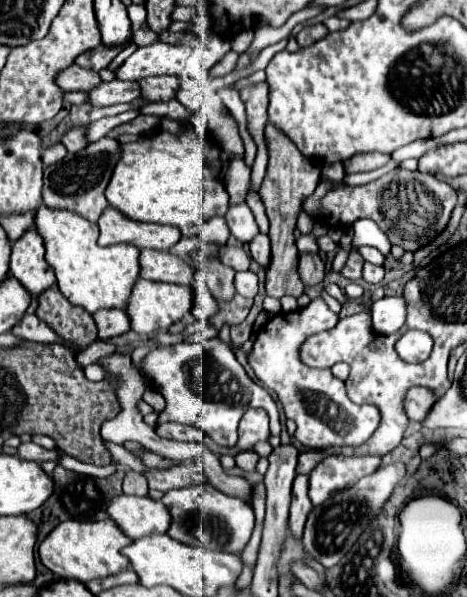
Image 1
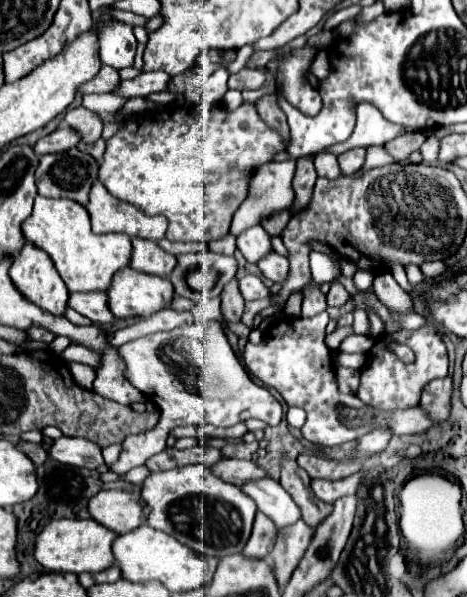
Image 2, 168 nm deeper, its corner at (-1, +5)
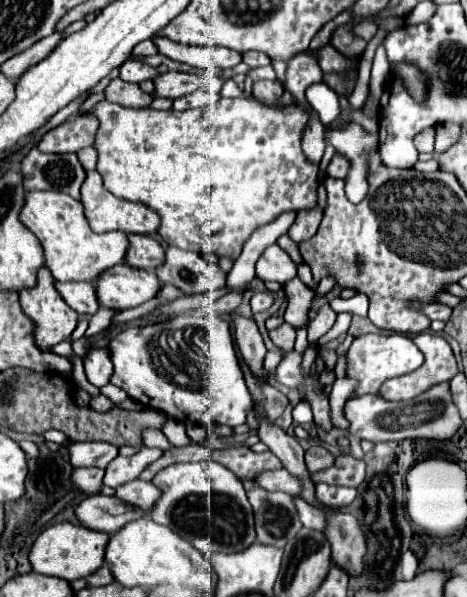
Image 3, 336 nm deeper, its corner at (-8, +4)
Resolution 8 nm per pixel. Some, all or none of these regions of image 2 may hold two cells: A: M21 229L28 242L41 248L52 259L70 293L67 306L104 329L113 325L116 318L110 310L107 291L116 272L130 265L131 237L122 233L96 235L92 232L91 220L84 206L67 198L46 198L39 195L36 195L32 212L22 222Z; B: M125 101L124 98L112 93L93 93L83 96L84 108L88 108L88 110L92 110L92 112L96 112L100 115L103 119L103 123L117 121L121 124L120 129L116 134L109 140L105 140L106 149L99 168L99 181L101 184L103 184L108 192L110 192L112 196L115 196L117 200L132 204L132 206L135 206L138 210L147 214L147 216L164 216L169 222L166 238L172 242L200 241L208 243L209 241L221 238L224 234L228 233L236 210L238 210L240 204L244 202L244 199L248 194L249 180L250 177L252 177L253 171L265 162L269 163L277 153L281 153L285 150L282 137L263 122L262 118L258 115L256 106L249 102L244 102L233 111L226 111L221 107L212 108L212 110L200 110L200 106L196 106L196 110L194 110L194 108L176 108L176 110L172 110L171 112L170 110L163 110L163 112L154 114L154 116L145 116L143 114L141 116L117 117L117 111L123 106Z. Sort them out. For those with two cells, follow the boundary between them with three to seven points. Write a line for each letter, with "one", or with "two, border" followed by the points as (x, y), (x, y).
A: two, border (106, 292), (79, 291), (70, 293)
B: one

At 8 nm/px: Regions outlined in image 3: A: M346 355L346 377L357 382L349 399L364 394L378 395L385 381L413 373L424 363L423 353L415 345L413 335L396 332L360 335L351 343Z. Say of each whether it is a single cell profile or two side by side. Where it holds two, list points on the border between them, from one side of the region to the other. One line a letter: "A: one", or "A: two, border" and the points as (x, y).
A: one

